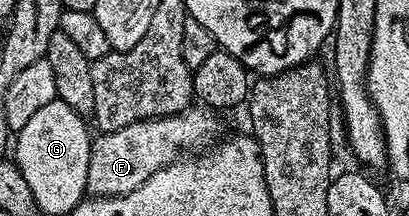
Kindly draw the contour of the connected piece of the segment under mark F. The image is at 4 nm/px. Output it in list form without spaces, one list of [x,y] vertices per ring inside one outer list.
[[[191,104],[183,112],[166,118],[148,118],[110,134],[98,133],[92,139],[91,160],[87,164],[87,191],[98,198],[114,198],[135,192],[143,180],[151,180],[157,170],[165,170],[190,152],[205,152],[209,141],[221,130],[218,111]]]

